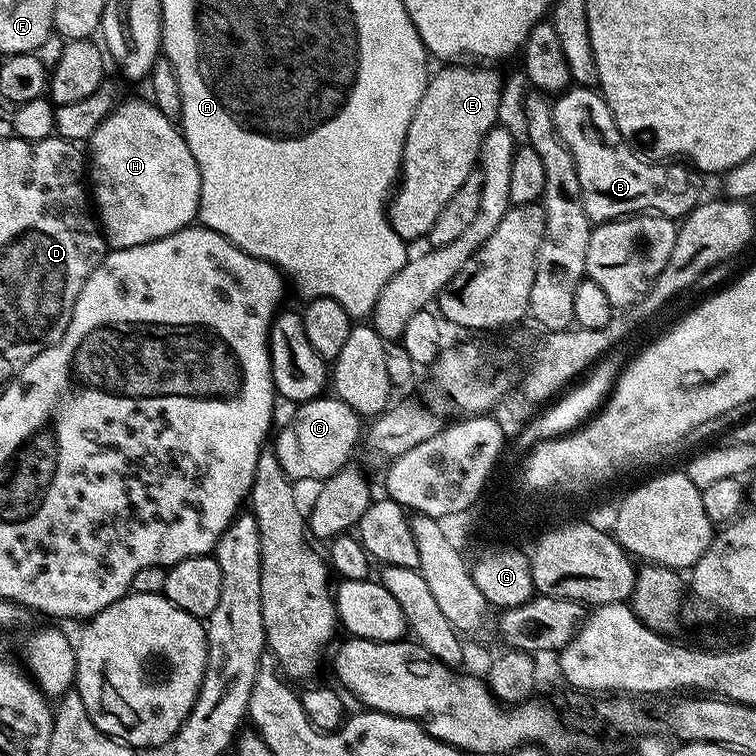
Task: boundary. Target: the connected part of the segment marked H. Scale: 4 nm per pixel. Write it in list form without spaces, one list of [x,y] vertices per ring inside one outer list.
[[[121,99],[116,109],[98,126],[98,130],[94,130],[92,139],[87,141],[86,156],[90,161],[90,196],[95,204],[94,212],[103,231],[105,245],[109,249],[142,246],[146,242],[154,242],[158,238],[166,238],[178,230],[189,227],[197,219],[200,210],[200,171],[198,170],[198,162],[194,162],[194,154],[190,154],[190,146],[184,140],[183,131],[173,121],[168,120],[166,114],[162,114],[162,110],[158,110],[151,99]]]

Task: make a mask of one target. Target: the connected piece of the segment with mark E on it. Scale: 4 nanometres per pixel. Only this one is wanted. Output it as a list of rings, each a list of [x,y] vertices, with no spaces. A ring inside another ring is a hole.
[[[452,62],[447,66],[441,67],[444,68],[441,72],[433,71],[431,73],[428,85],[426,86],[426,94],[422,94],[422,102],[418,102],[418,110],[414,110],[414,118],[410,122],[410,130],[406,130],[406,142],[404,143],[404,149],[402,150],[402,162],[400,163],[398,187],[391,193],[390,203],[386,208],[388,226],[394,230],[394,234],[398,234],[398,238],[401,242],[408,242],[408,240],[423,241],[425,237],[427,237],[430,226],[434,226],[434,221],[438,219],[440,211],[446,207],[446,202],[450,202],[450,198],[454,198],[458,186],[462,186],[462,182],[466,182],[466,178],[470,178],[477,171],[482,142],[486,138],[486,134],[490,129],[497,127],[500,94],[505,88],[505,81],[502,79],[502,76],[499,76],[499,74],[492,69],[495,67],[476,66],[480,68],[467,68],[464,64],[467,63]]]

